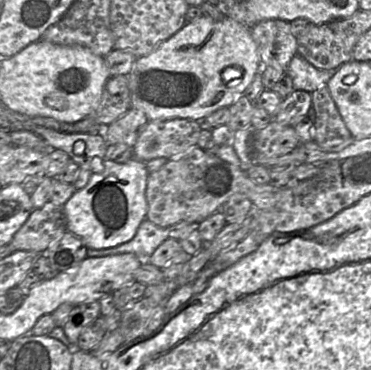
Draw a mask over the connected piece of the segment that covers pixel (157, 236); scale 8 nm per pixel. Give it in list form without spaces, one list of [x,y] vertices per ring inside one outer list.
[[[145,219],[139,226],[134,238],[127,243],[108,249],[87,250],[88,258],[105,257],[132,253],[141,260],[149,260],[149,257],[157,247],[168,238],[167,228],[162,228]]]

